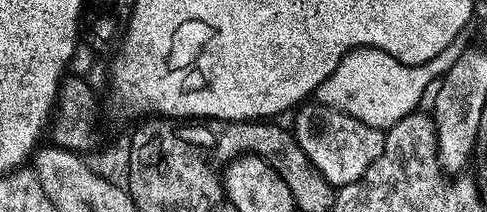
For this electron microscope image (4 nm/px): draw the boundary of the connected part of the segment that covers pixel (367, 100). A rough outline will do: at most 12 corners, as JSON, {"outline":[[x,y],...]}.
{"outline":[[357,48],[321,82],[318,103],[390,126],[420,107],[462,56],[402,64]]}

